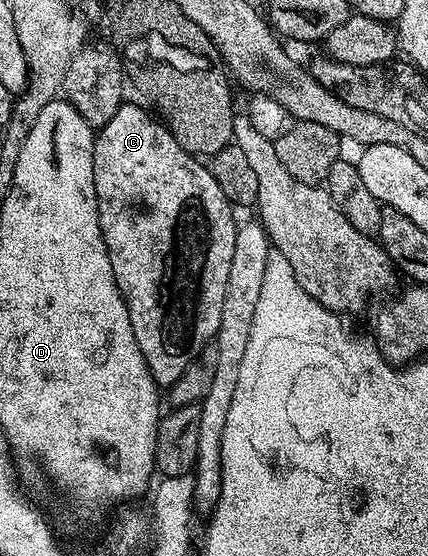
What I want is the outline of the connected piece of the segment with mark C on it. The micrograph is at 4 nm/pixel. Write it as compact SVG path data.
M120 103L119 109L105 122L105 126L95 132L93 146L93 182L97 194L97 210L99 211L99 225L101 234L105 238L105 246L109 254L109 266L113 266L113 278L117 282L123 301L129 310L129 322L133 322L133 338L137 338L137 346L141 346L141 354L151 371L151 377L160 386L170 386L185 374L185 370L198 360L203 349L214 341L221 322L221 306L225 306L225 290L229 282L229 266L233 262L233 246L235 245L235 229L237 219L231 211L233 205L221 194L221 186L217 186L217 178L213 178L210 167L202 159L186 152L173 138L166 124L158 119L150 120L135 104Z

